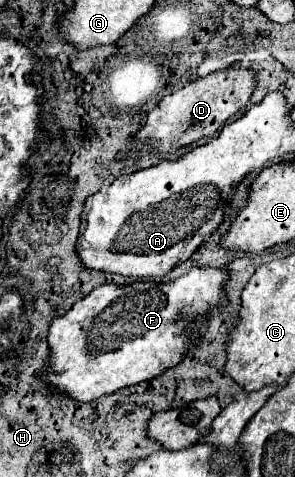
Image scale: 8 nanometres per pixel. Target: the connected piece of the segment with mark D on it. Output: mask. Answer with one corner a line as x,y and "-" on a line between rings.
231,66
227,70
219,70
209,76
197,78
189,82
185,88
165,96
149,112
145,126
139,130
137,136
141,140
151,140
161,152
191,144
203,136
213,136
223,124
227,124
249,102
253,88
255,88
253,72
239,66

